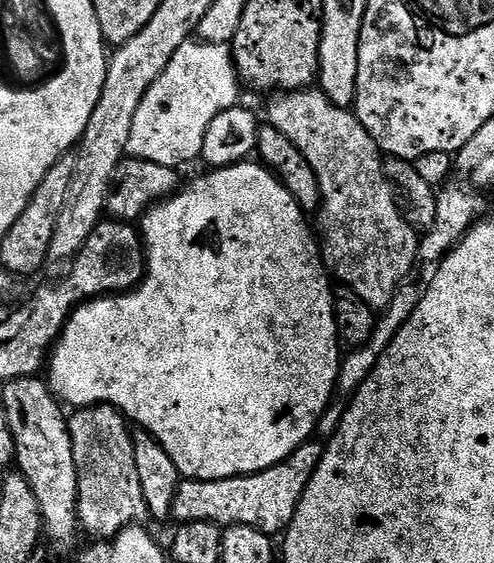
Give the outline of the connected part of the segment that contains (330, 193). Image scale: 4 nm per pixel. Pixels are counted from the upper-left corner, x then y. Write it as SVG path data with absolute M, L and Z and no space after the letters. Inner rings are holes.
M319 87L281 91L274 97L277 98L269 105L268 124L283 131L283 135L287 135L287 139L291 139L291 143L295 143L295 147L303 151L303 159L311 163L311 171L315 171L319 179L321 207L315 220L319 230L321 259L326 270L336 280L338 277L342 286L353 289L355 295L359 295L359 299L363 299L363 303L367 303L375 311L387 308L395 291L414 272L413 265L418 264L419 233L409 226L407 219L403 219L399 211L393 188L385 174L381 148L377 146L375 139L371 139L367 127L363 127L356 112L339 107L334 101L327 99L327 95Z

